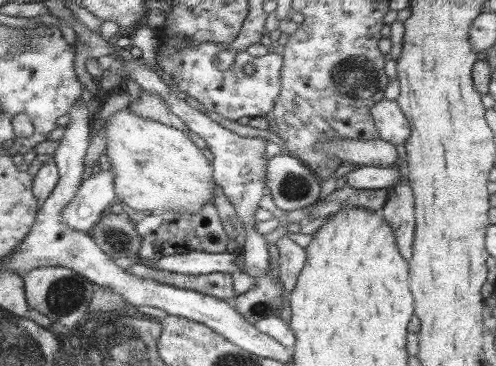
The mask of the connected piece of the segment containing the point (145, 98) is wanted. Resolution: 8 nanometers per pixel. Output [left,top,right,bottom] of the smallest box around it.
[126,90,187,135]

